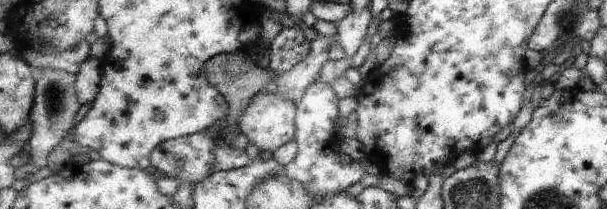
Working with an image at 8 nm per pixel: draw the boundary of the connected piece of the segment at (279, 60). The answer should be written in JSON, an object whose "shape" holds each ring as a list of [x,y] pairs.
{"shape":[[[283,28],[269,44],[270,68],[275,72],[291,72],[309,57],[311,40],[300,28]]]}

